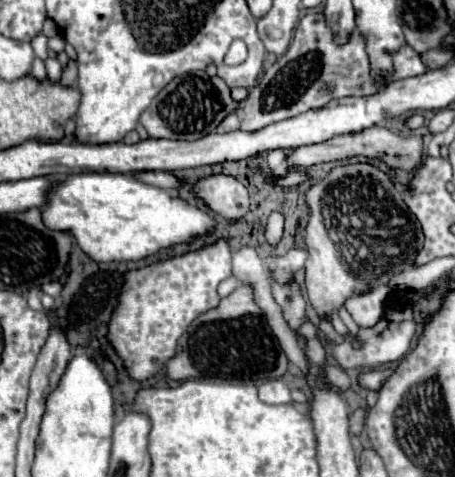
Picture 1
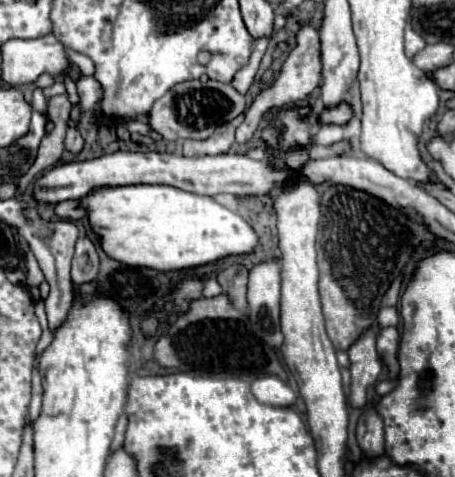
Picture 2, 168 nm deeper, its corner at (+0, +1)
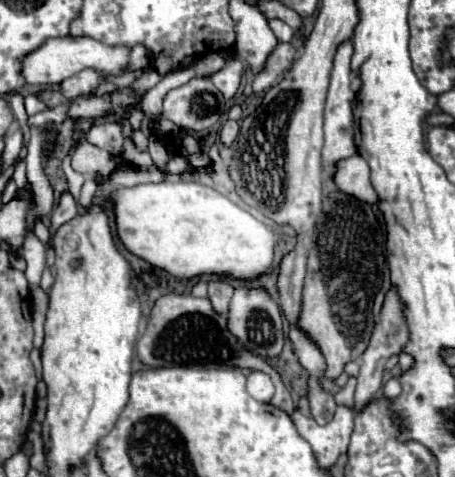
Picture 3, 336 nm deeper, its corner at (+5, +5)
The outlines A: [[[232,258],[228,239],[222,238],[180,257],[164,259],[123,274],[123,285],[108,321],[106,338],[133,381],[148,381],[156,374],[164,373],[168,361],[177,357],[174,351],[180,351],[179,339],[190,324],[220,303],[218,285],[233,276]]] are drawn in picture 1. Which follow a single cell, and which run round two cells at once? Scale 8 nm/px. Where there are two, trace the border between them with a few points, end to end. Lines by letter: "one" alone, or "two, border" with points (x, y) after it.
A: one

